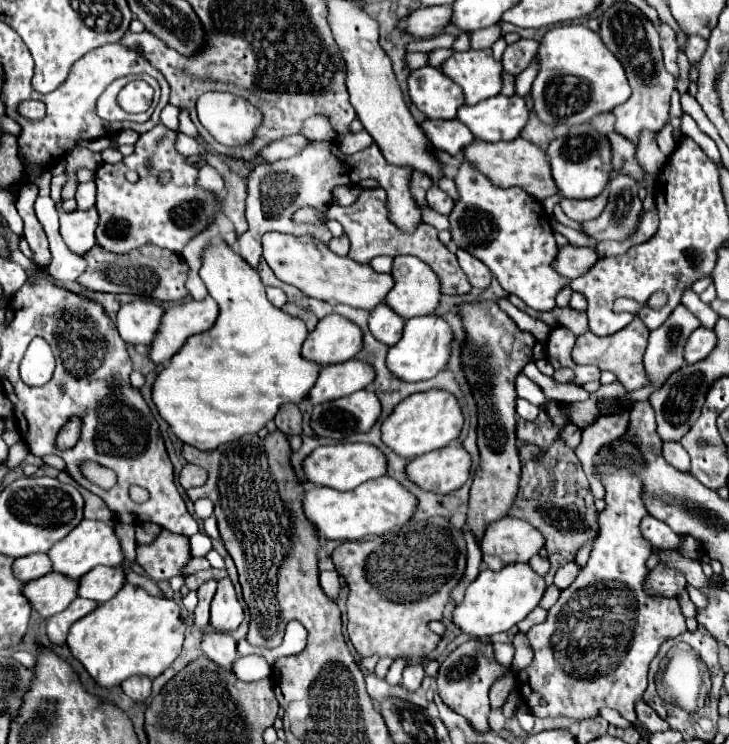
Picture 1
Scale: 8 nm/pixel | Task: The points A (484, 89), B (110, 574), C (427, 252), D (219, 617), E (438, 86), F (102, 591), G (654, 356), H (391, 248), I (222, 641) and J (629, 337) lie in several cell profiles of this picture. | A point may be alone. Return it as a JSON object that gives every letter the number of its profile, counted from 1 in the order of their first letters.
{"A":1,"B":2,"C":3,"D":4,"E":5,"F":2,"G":6,"H":3,"I":7,"J":8}

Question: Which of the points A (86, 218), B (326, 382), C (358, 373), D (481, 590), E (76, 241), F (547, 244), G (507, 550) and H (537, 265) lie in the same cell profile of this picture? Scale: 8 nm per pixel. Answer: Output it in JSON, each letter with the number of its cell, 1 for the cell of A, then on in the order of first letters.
{"A":1,"B":2,"C":2,"D":3,"E":1,"F":4,"G":5,"H":4}

